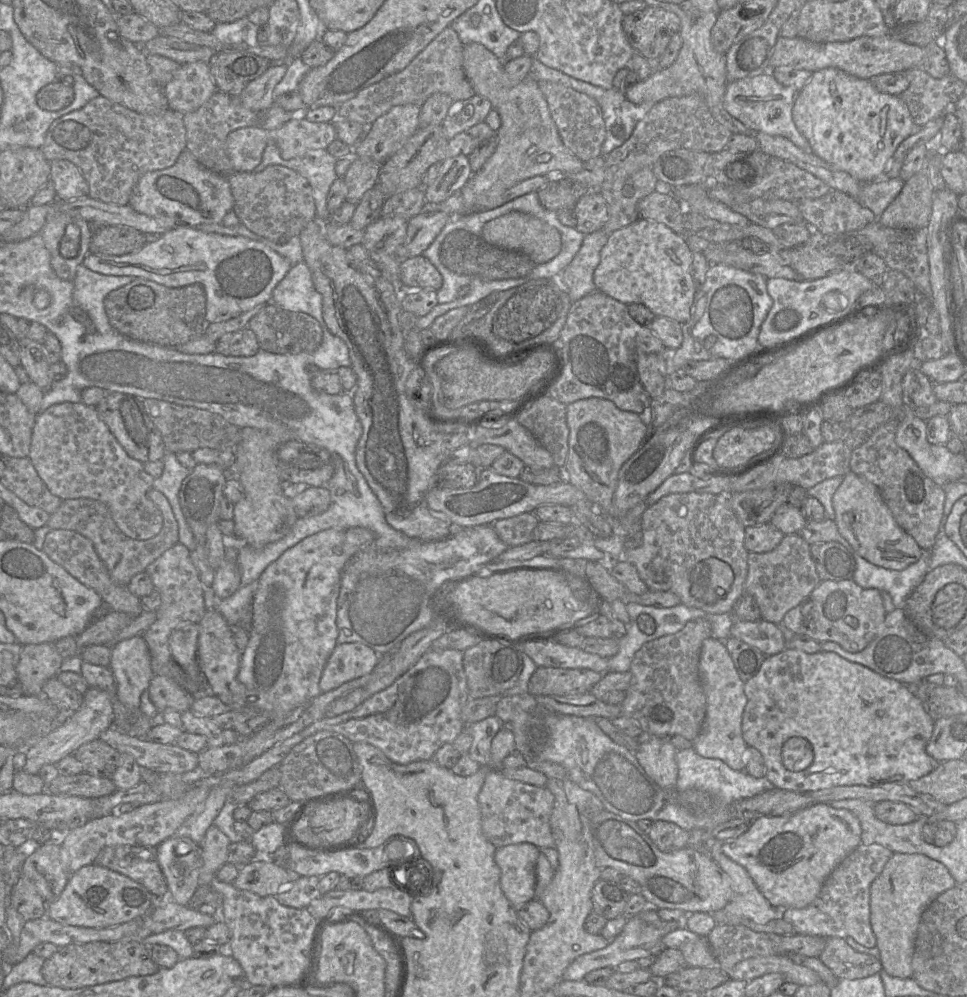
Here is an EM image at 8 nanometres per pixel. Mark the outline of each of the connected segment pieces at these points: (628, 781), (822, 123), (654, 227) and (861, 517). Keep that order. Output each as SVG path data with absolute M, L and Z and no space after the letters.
M519 712L512 722L506 725L511 728L515 737L515 747L522 753L527 763L551 761L559 764L574 783L593 793L602 802L605 810L629 821L663 820L673 822L687 831L694 829L712 831L731 819L729 808L733 802L753 797L769 788L765 777L755 778L744 770L730 768L720 759L702 757L693 747L678 750L676 753L679 769L676 785L671 788L661 787L647 775L634 753L613 741L598 727L593 718L554 712Z
M833 67L812 73L806 85L798 92L792 118L815 155L861 183L885 177L885 169L899 144L916 131L908 108L898 96L878 91L870 79L858 78Z
M639 218L609 235L593 281L597 291L621 303L643 304L655 316L684 324L690 320L690 310L697 292L692 261L693 252L684 235L677 234L662 223Z
M848 471L835 491L832 504L839 533L864 559L892 570L903 570L922 556L922 549L895 521L878 487Z

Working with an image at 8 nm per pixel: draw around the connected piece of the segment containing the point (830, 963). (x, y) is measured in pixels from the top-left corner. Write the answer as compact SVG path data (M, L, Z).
M839 937L826 938L825 948L819 959L837 979L861 979L882 970L878 958L855 951Z

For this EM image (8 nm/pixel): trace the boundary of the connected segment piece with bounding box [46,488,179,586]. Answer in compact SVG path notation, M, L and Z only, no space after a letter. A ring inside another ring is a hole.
M151 488L147 492L147 497L159 508L163 516L160 532L151 539L136 540L126 536L116 525L106 504L90 498L63 500L55 512L50 515L46 525L51 530L76 531L91 540L111 579L119 585L128 586L134 575L145 571L149 564L179 542L178 523L166 496Z

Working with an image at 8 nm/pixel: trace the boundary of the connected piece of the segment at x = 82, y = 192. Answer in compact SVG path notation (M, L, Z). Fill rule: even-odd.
M51 161L49 178L54 187L56 199L59 201L85 198L89 194L88 184L82 173L70 161Z

